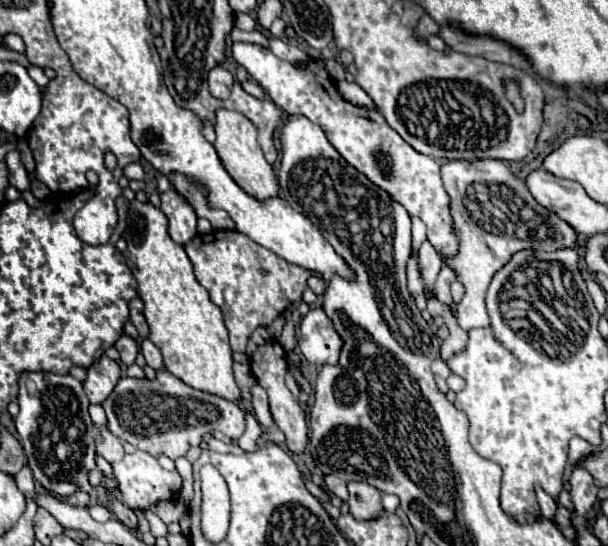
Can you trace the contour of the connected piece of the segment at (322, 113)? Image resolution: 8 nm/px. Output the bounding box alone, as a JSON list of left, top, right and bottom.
[232,43,458,257]

